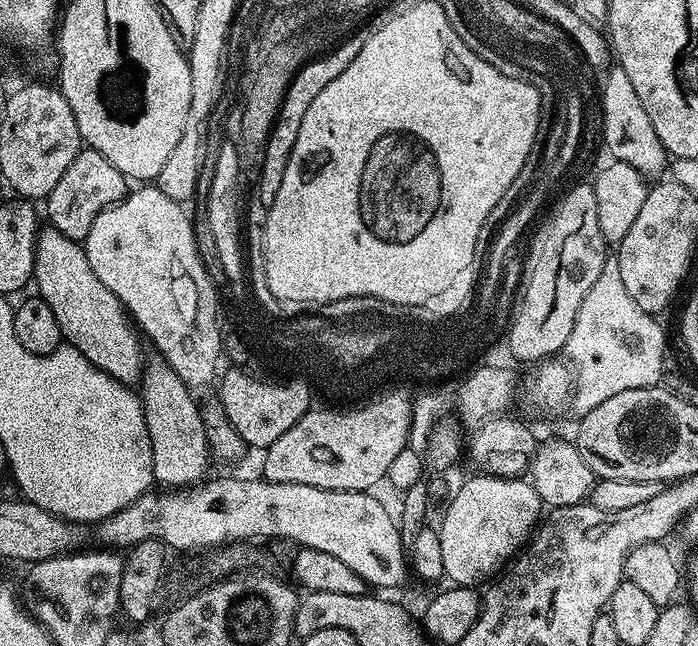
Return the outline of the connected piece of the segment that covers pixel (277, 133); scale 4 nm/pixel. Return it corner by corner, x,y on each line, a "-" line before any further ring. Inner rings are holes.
361,39
352,40
348,47
341,48
334,57
329,57
329,61
313,64
313,68
300,68
292,81
288,84
286,94
282,98
282,106
278,110
278,118
270,130
270,138
266,142
266,158
260,168
260,181
258,183
258,192
260,190
261,205
267,206
278,198
278,186
282,186
282,174
286,174
286,162
290,158
290,150
294,150
294,142
298,142
298,134
302,132
302,118
306,118
306,110
310,110
310,102
326,90
326,86
335,84
336,79
343,76
346,66
354,62
358,50
362,50
365,41

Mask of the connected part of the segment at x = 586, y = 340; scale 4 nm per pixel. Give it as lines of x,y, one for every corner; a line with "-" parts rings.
605,259
598,282
594,282
586,298
582,298
578,318
574,318
574,330
570,330
570,338
562,349
574,373
570,408
576,411
577,417
590,414
594,406
602,406
602,402
614,398
614,394
659,385
666,367
664,332
656,320
659,319
653,313
642,310
642,306
630,298
615,259

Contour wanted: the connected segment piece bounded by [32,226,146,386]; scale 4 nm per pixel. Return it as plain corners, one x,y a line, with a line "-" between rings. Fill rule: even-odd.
45,227
36,238
32,275
39,299
54,310
60,335
67,343
120,384
132,386
143,377
146,355
140,349
141,337
119,298
106,290
98,274
90,270
90,262
77,241
56,228

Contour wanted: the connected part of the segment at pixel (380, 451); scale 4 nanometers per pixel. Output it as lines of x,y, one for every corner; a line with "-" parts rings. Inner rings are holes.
388,396
382,402
356,412
339,415
336,408
309,409
263,453
261,477
272,484
318,486
329,492
365,492
385,481
389,468
401,450
407,447
408,408
400,396

